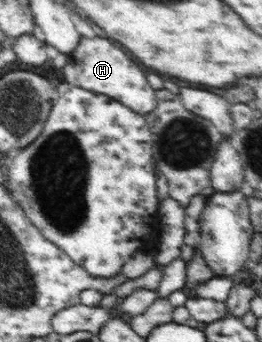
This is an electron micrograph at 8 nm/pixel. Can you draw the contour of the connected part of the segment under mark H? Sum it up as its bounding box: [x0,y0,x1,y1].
[62,37,156,115]

